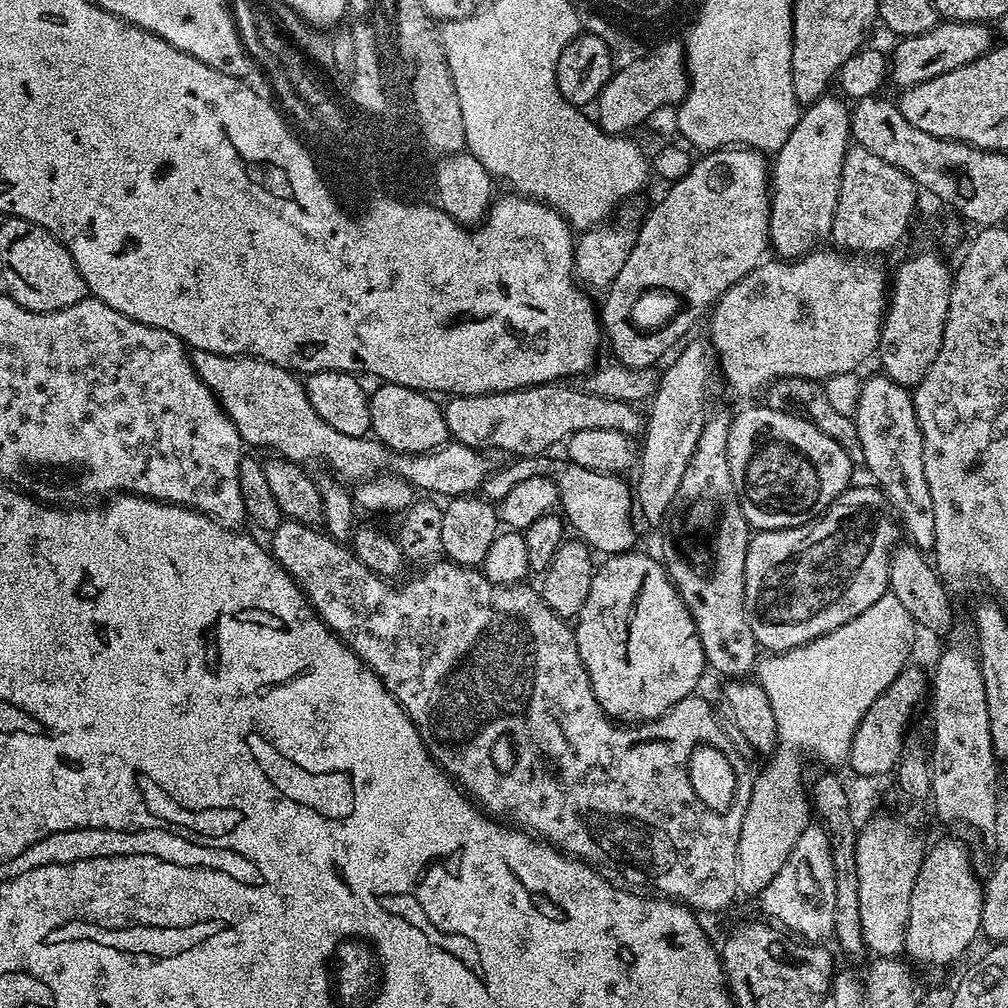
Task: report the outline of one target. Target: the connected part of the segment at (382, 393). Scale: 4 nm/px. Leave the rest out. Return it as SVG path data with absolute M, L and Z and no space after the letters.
M381 383L380 389L371 393L368 405L372 419L371 435L393 453L432 452L449 443L448 427L443 407L435 404L427 392L415 392L413 388L397 384Z

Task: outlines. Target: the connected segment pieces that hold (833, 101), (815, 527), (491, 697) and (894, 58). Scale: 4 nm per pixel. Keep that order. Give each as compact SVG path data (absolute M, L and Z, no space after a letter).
M832 95L821 96L801 111L800 121L794 126L790 138L786 138L779 152L775 153L774 163L770 168L768 239L771 251L788 262L817 251L823 245L820 243L827 241L832 235L832 223L836 217L842 182L842 166L850 147L850 108L847 108L849 105L839 95Z
M849 487L848 491L836 499L835 504L828 507L827 512L823 516L813 520L809 525L803 524L797 528L775 528L769 532L760 530L751 537L745 562L745 614L750 624L750 630L753 631L756 643L761 649L767 650L772 654L779 654L781 652L788 652L792 648L802 647L811 642L811 640L817 639L819 636L828 635L832 631L838 630L844 623L848 623L862 614L864 610L869 610L870 606L874 605L874 602L877 602L889 591L888 567L890 566L892 549L897 547L898 544L898 539L896 540L895 534L892 533L893 521L891 519L888 521L884 516L872 516L868 520L868 512L878 511L880 503L883 505L886 497L880 491L879 487L856 487Z
M284 518L270 533L270 539L272 539L270 555L296 581L321 622L384 683L388 693L404 707L405 714L412 719L414 726L419 730L428 748L428 755L489 817L504 818L500 816L508 815L512 819L509 821L515 827L535 834L539 839L551 844L553 848L561 849L567 855L575 856L576 859L591 864L597 870L603 869L605 867L603 864L609 864L612 868L621 868L625 878L629 880L627 881L629 885L645 884L646 887L653 888L653 890L648 889L653 893L674 900L677 904L686 904L700 914L720 912L735 896L738 896L736 887L738 842L742 834L742 818L746 818L748 809L748 792L737 791L735 803L731 808L726 809L725 812L715 812L699 801L691 786L688 760L702 741L708 742L713 739L712 731L716 728L716 716L712 713L709 702L700 697L700 694L680 699L670 711L665 712L658 719L630 725L618 723L611 717L605 716L600 703L594 698L592 683L578 654L576 633L570 627L569 621L565 617L554 614L546 606L546 602L535 587L527 588L527 583L524 582L491 584L484 577L483 571L475 567L451 562L443 562L444 564L432 562L427 565L429 568L421 576L406 581L401 588L395 588L392 585L395 583L371 572L356 557L356 553L347 543L336 541L319 527Z
M940 22L926 34L905 36L900 44L890 52L890 80L897 84L897 89L912 88L915 84L926 82L938 74L946 74L950 70L958 70L958 66L966 66L994 47L994 32L984 22Z

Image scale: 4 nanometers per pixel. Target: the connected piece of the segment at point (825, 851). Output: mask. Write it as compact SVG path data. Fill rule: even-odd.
M809 823L808 827L802 830L782 870L778 870L770 886L766 886L760 893L758 903L761 910L769 916L765 916L769 921L777 925L785 924L780 926L797 937L805 936L808 940L824 940L835 933L834 858L830 838L819 823Z

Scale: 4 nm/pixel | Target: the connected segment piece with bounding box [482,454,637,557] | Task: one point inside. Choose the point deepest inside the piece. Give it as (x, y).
(600, 505)

